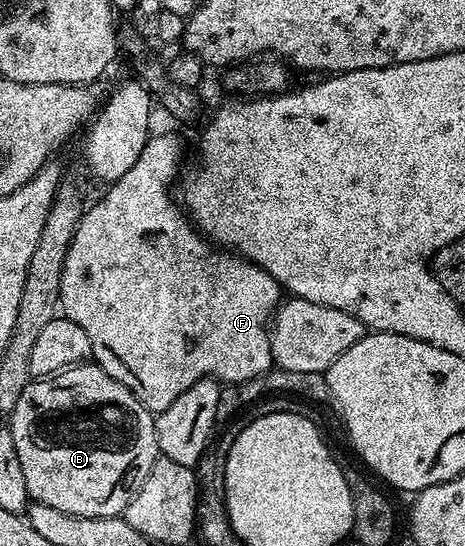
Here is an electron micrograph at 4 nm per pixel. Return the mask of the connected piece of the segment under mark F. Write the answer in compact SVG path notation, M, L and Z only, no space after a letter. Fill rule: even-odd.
M154 133L147 140L143 152L139 152L139 160L119 180L108 187L105 198L90 205L84 211L75 228L75 236L71 240L71 248L67 248L67 260L63 260L63 276L61 277L60 313L71 319L83 332L87 332L87 340L91 340L92 361L107 372L119 384L123 384L151 412L160 412L171 408L175 396L187 392L191 384L204 378L215 378L225 384L245 382L248 378L258 378L260 374L269 373L274 365L273 352L269 347L271 319L283 298L283 291L277 281L261 266L256 266L248 258L225 248L218 248L206 235L202 234L187 217L180 205L173 203L169 189L173 186L173 177L181 166L181 142L173 134Z

